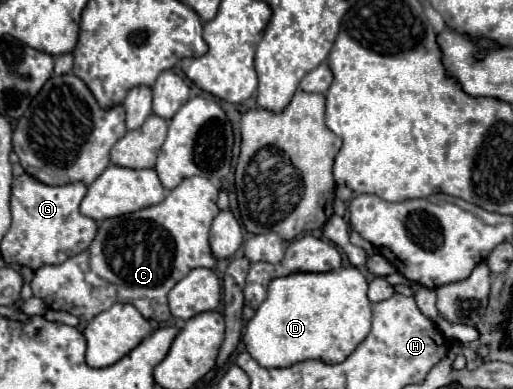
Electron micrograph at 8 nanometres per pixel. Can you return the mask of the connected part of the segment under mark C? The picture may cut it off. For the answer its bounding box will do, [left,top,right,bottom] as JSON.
[31,177,219,321]

